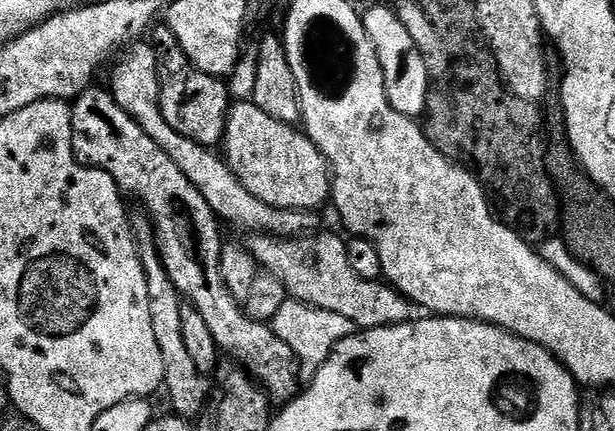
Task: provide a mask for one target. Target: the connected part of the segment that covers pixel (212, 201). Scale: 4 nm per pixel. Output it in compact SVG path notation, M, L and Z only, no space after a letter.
M138 39L120 50L119 56L112 62L112 69L107 89L113 94L115 103L119 103L119 107L123 107L123 111L127 111L127 115L131 115L135 123L139 123L139 127L143 127L143 131L147 131L147 135L151 135L151 139L163 147L163 152L178 165L179 171L191 179L195 191L207 199L211 211L218 219L222 222L231 221L243 229L253 229L249 231L254 234L267 233L274 237L309 235L318 228L316 212L280 209L263 203L263 199L255 199L255 195L251 195L251 191L247 191L247 187L243 187L241 180L234 175L232 167L220 152L179 135L179 131L175 131L175 127L163 119L157 50L148 40Z

